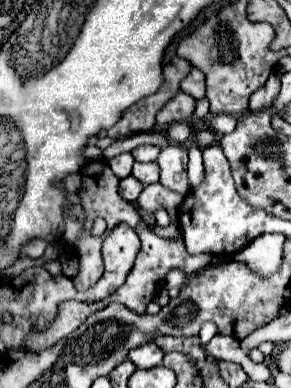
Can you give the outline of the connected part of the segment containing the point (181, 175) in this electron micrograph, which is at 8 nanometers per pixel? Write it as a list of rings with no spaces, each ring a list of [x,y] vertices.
[[[169,144],[161,150],[157,164],[161,168],[161,184],[177,194],[189,192],[189,178],[187,178],[187,148]]]

